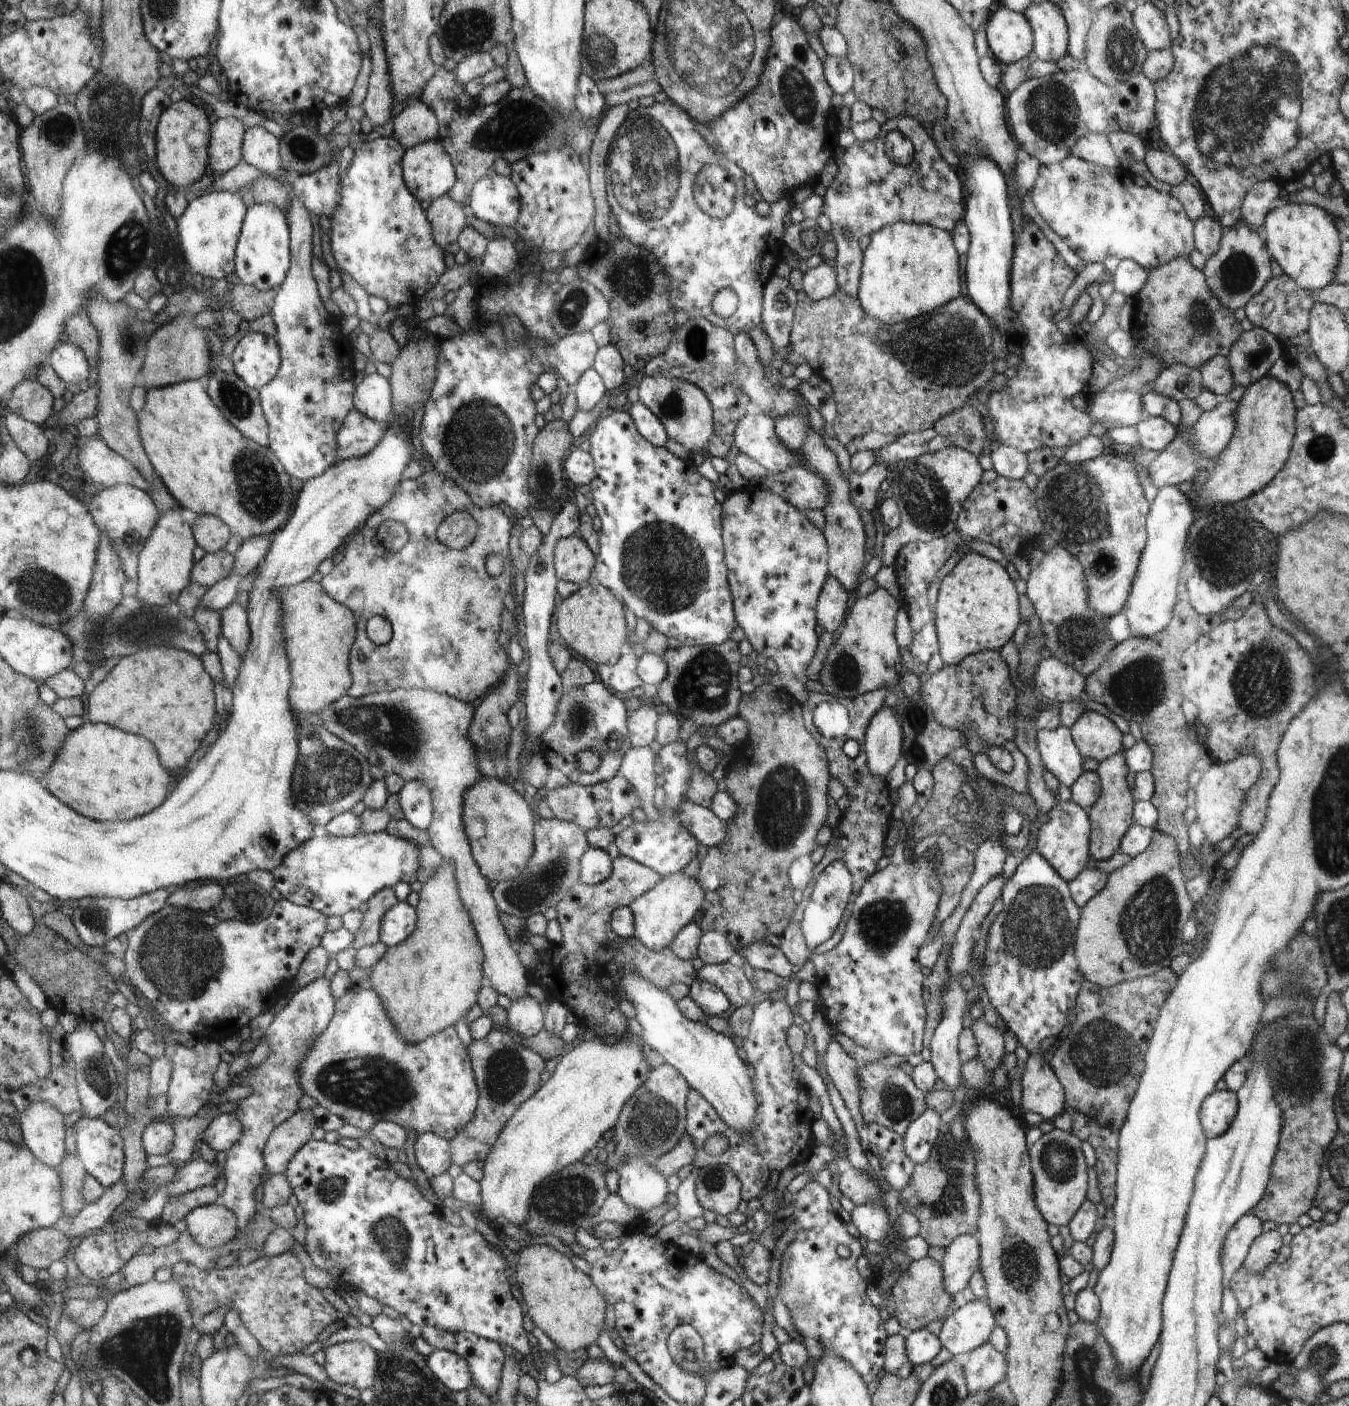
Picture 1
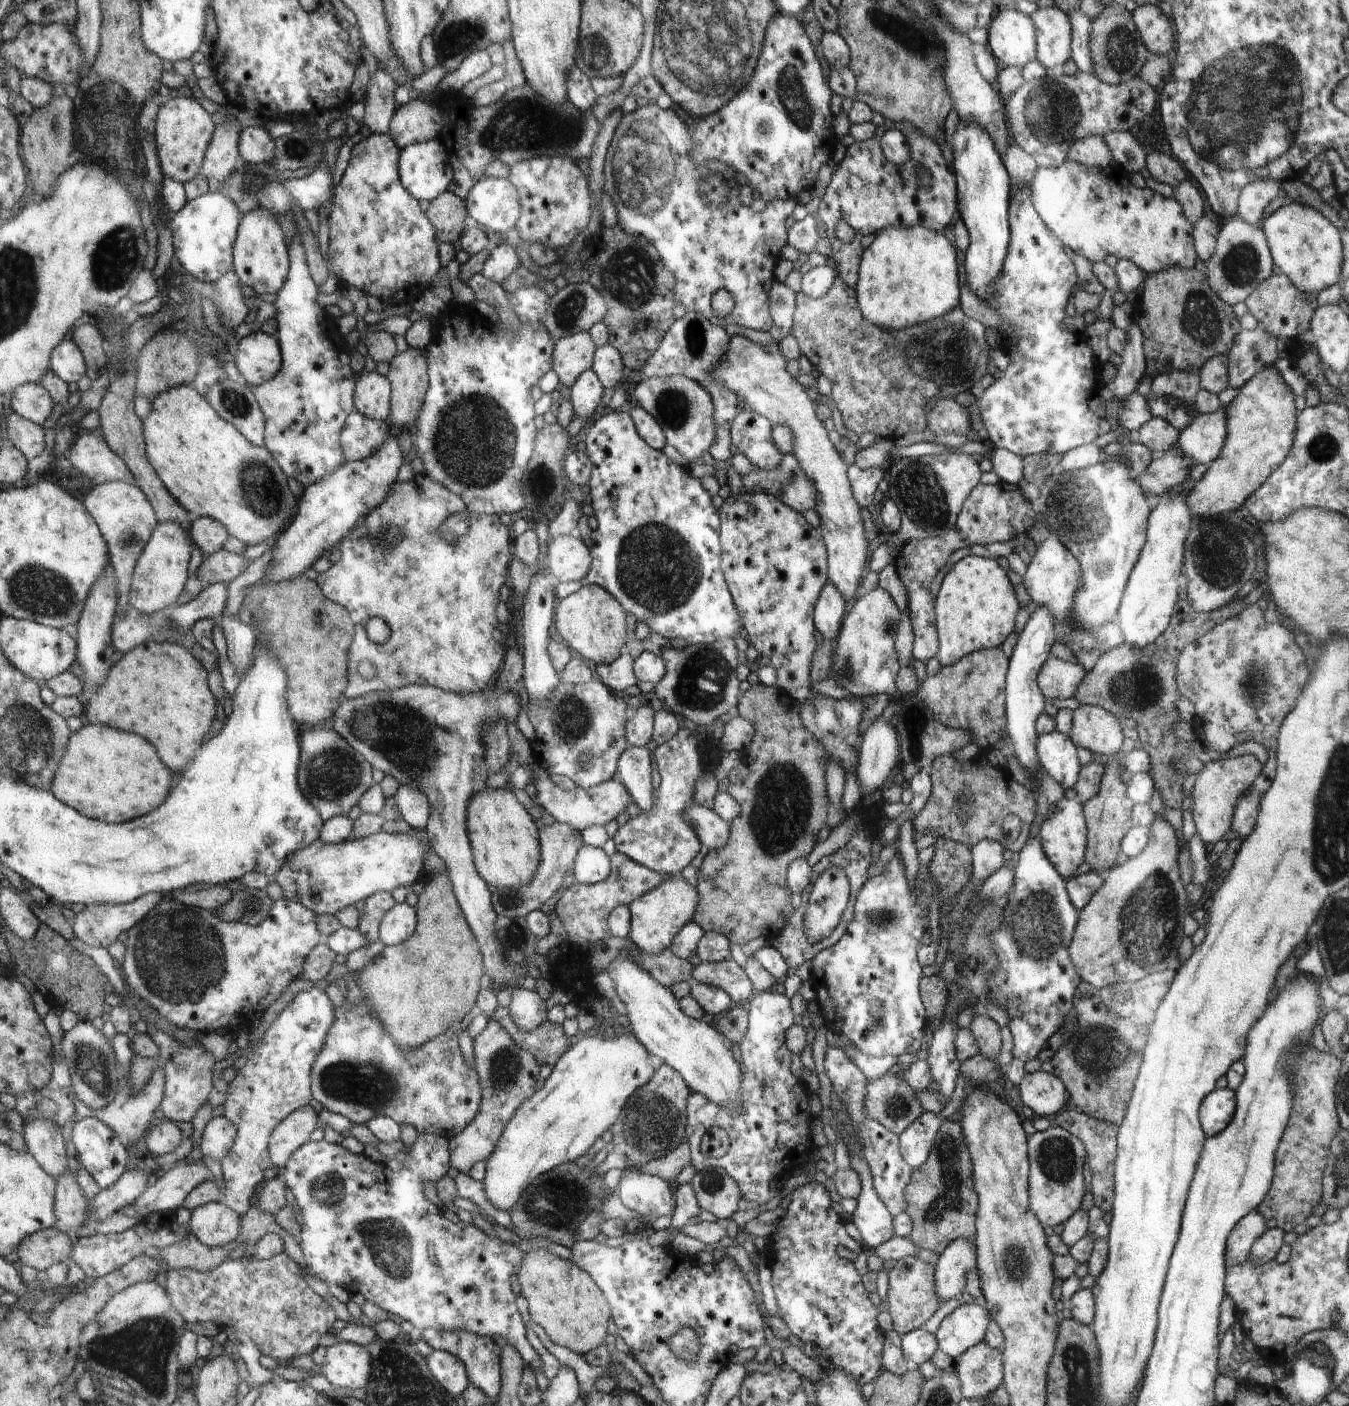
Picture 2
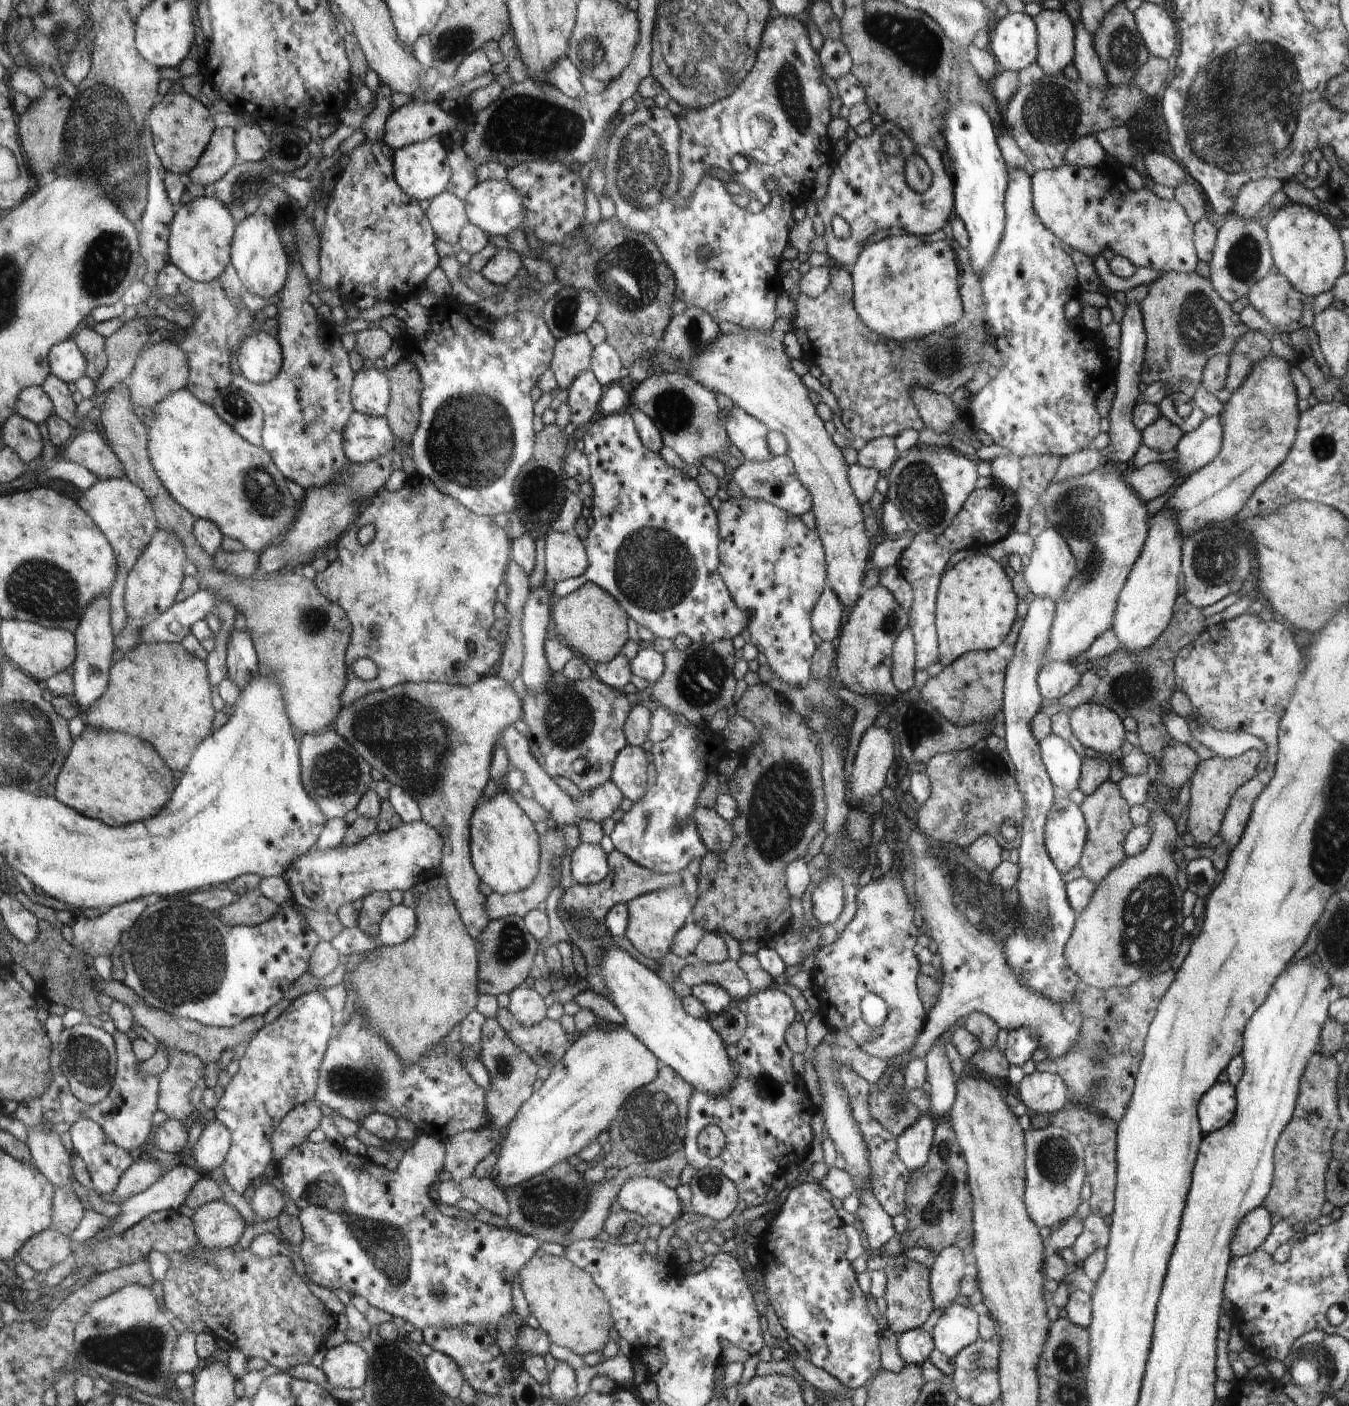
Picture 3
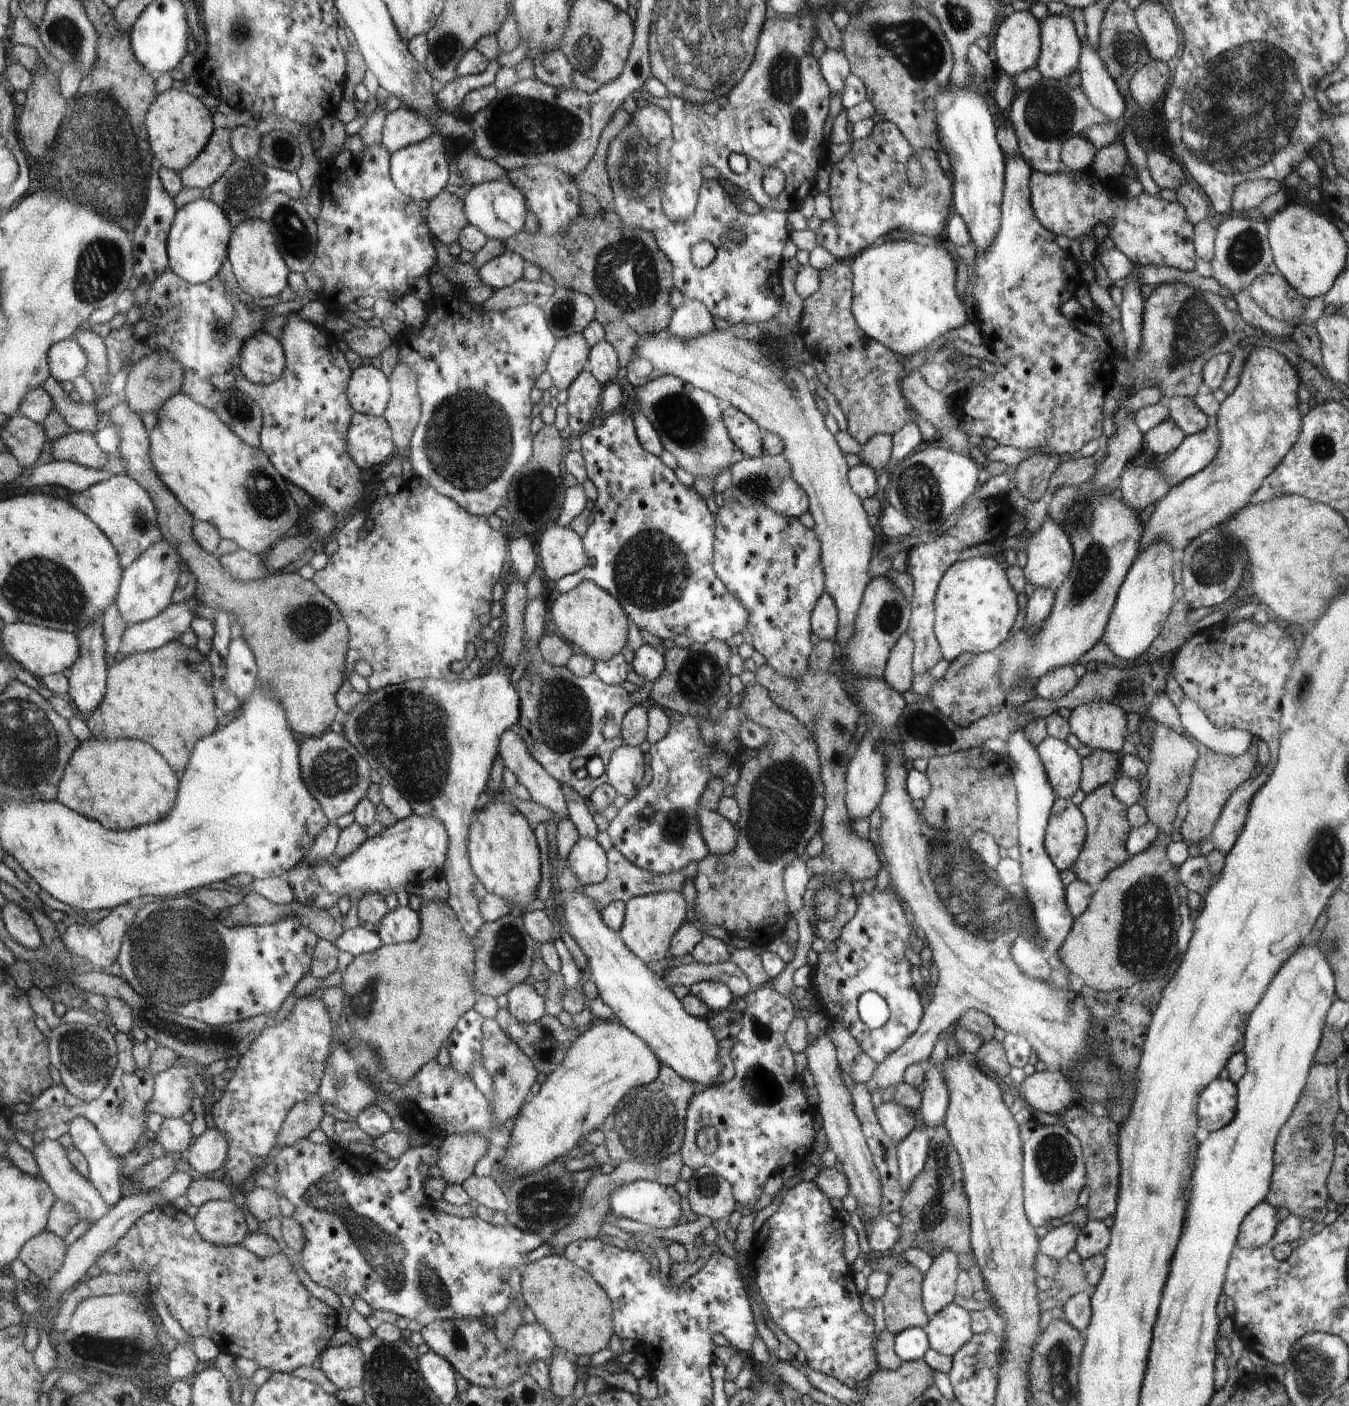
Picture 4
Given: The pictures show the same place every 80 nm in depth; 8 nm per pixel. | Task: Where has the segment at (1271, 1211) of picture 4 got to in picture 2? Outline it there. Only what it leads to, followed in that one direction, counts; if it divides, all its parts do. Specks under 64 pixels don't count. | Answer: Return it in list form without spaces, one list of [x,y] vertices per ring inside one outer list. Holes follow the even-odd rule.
[[[1256,1209],[1238,1221],[1227,1238],[1225,1254],[1227,1268],[1246,1260],[1254,1241],[1267,1229],[1266,1221]]]

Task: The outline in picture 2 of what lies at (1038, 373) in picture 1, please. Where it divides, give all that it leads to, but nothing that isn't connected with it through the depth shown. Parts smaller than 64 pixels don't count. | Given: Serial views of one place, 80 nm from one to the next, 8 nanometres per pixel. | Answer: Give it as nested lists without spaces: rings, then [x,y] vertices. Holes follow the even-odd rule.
[[[1029,186],[1023,187],[1022,190],[1019,190],[1015,195],[1012,195],[1012,197],[1014,197],[1014,202],[1010,204],[1009,220],[1013,238],[1011,239],[1009,254],[1005,260],[1001,278],[995,285],[995,292],[993,293],[991,304],[996,308],[1002,318],[1006,318],[1006,320],[1010,322],[1010,326],[1012,326],[1010,338],[1014,340],[1014,344],[1012,344],[1010,354],[1008,354],[1010,360],[1007,369],[1004,371],[1004,376],[999,378],[989,388],[986,388],[982,397],[978,399],[978,406],[980,409],[980,416],[982,416],[982,420],[984,421],[984,428],[988,430],[989,439],[994,443],[996,448],[1005,448],[1022,458],[1028,455],[1044,455],[1047,452],[1061,454],[1063,456],[1063,454],[1066,454],[1068,451],[1072,451],[1075,448],[1081,447],[1083,444],[1092,442],[1094,438],[1096,438],[1098,422],[1100,422],[1100,420],[1098,420],[1098,416],[1094,416],[1094,414],[1088,410],[1088,400],[1086,400],[1086,398],[1088,398],[1090,394],[1096,393],[1096,386],[1094,386],[1094,384],[1096,384],[1096,382],[1100,384],[1100,380],[1096,378],[1096,368],[1094,368],[1094,364],[1090,364],[1090,360],[1088,360],[1088,358],[1090,358],[1090,352],[1086,354],[1085,349],[1080,350],[1080,348],[1076,348],[1076,346],[1080,346],[1076,335],[1074,333],[1064,332],[1064,330],[1060,328],[1060,324],[1058,324],[1058,322],[1062,320],[1062,316],[1064,316],[1064,306],[1068,304],[1068,296],[1071,296],[1070,288],[1072,288],[1075,285],[1074,282],[1076,282],[1074,264],[1070,264],[1070,260],[1066,258],[1066,254],[1064,254],[1064,250],[1062,250],[1062,244],[1060,244],[1061,240],[1044,226],[1045,221],[1040,220],[1041,215],[1036,214],[1037,209],[1034,208],[1032,193],[1029,191]]]

